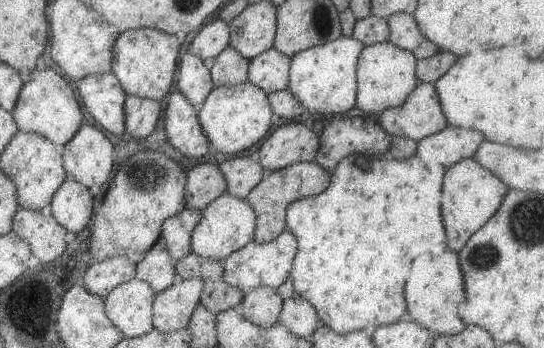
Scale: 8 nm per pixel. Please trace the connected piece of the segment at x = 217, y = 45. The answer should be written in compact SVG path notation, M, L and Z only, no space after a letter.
M222 18L211 20L191 42L188 52L201 57L202 60L216 58L231 45L232 29Z

